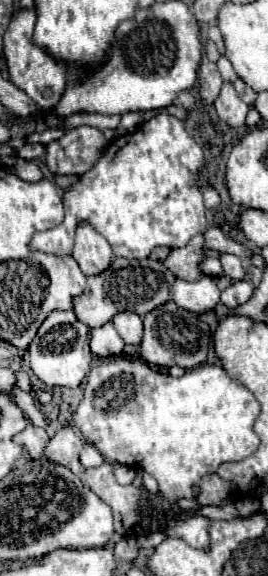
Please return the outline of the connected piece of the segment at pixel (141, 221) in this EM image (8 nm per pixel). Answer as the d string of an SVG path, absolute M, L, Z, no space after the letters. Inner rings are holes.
M157 114L137 132L113 140L95 166L63 192L63 224L35 234L31 248L69 256L79 222L89 222L105 236L117 258L143 260L157 246L181 248L191 236L207 230L203 194L197 186L201 166L203 150L183 128L183 122L169 114Z

